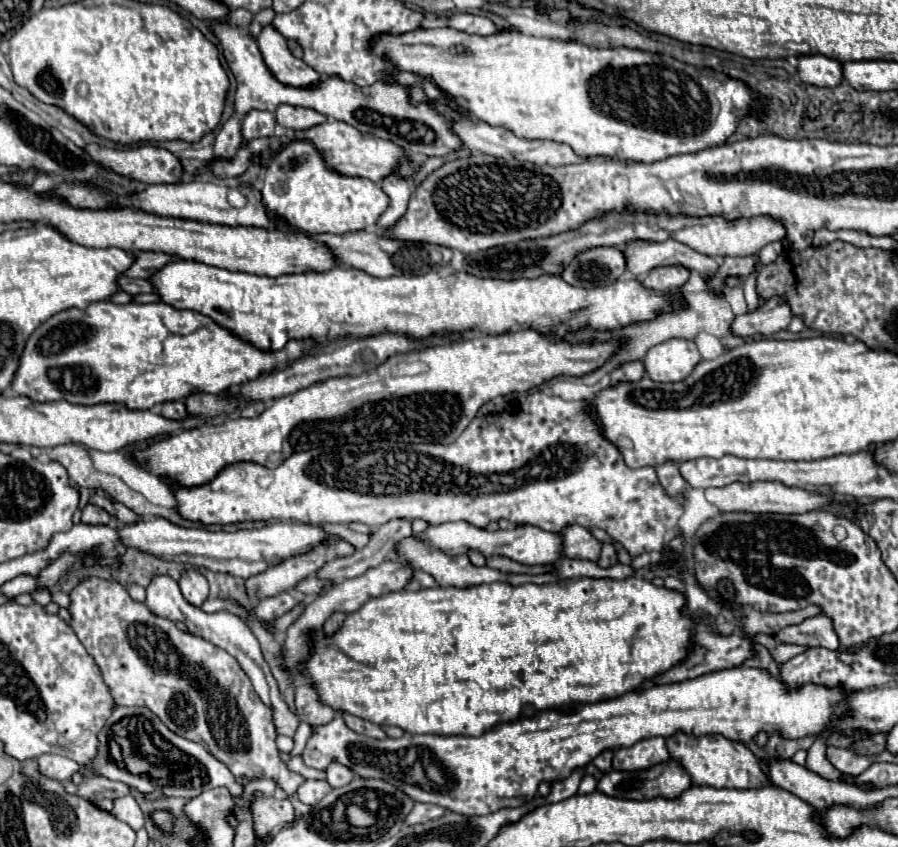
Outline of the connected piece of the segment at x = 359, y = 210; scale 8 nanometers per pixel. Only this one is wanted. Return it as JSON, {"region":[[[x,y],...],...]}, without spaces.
{"region":[[[291,140],[269,158],[263,170],[261,194],[273,216],[307,234],[365,230],[379,220],[389,204],[389,196],[371,180],[331,170],[323,160],[323,152],[309,140]]]}

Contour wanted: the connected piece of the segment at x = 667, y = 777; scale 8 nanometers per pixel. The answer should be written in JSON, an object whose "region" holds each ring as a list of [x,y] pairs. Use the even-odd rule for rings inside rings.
{"region":[[[671,758],[665,764],[657,764],[649,770],[619,772],[611,770],[597,782],[597,790],[629,800],[649,800],[655,796],[679,796],[679,792],[691,786],[689,774]]]}

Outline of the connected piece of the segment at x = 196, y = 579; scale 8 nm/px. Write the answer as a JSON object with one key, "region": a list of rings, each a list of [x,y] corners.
{"region":[[[189,570],[181,576],[179,588],[181,588],[185,600],[193,606],[201,606],[209,596],[209,584],[207,584],[205,576],[195,570]]]}

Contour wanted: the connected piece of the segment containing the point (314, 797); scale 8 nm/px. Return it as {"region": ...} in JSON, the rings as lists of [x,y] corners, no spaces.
{"region":[[[305,780],[297,788],[297,798],[303,804],[317,804],[329,790],[331,790],[331,786],[325,780]]]}

